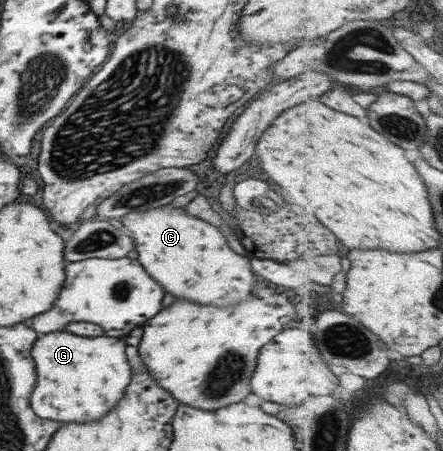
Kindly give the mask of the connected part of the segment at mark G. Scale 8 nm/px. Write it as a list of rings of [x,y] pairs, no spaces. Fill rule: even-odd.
[[[50,333],[34,339],[30,356],[34,360],[36,374],[30,409],[40,419],[62,423],[98,421],[116,407],[130,381],[130,365],[124,357],[124,339],[86,339],[70,333]]]

